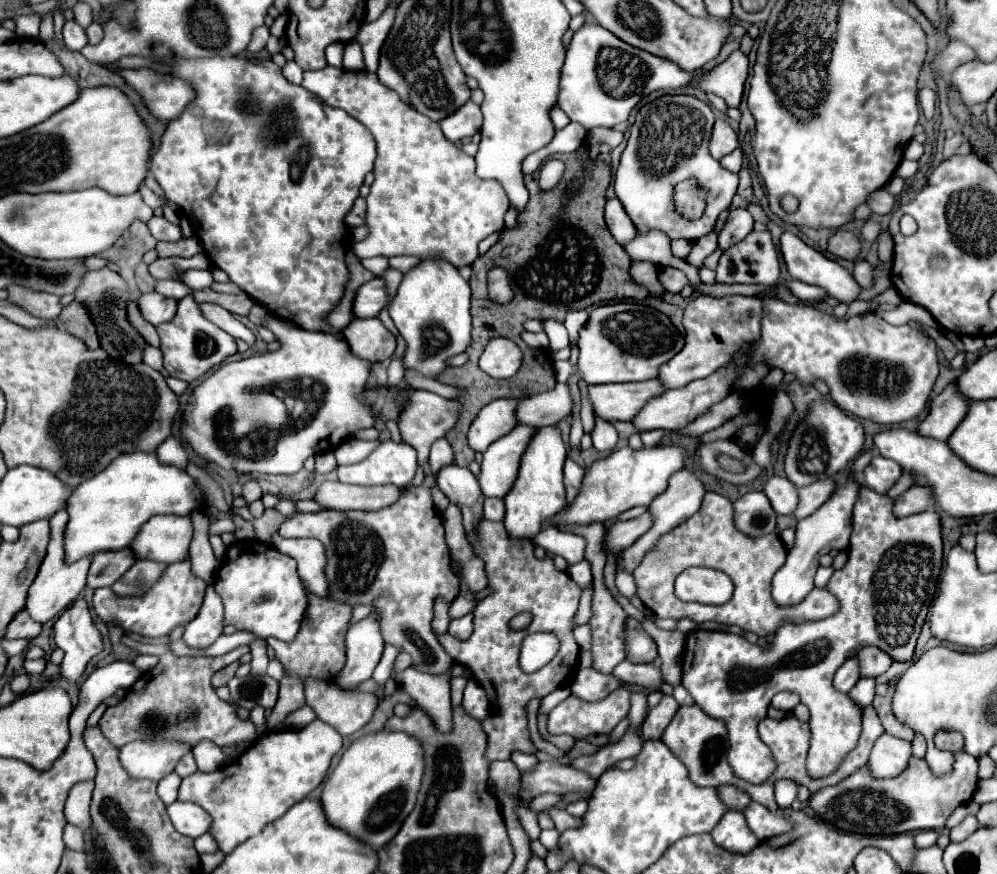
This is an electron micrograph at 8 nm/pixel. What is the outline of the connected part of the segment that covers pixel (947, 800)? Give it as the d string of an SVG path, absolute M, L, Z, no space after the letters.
M966 752L956 754L954 770L950 774L944 774L942 778L934 776L928 770L924 760L912 756L908 768L890 780L878 780L878 778L870 776L868 766L862 766L862 768L858 768L858 772L854 772L846 780L814 792L808 800L808 808L812 808L816 812L816 816L826 820L828 824L832 824L844 832L854 832L854 834L888 834L890 836L890 834L902 834L902 832L910 832L910 830L940 830L940 828L944 828L948 816L960 804L964 804L972 798L976 784L978 784L978 760Z

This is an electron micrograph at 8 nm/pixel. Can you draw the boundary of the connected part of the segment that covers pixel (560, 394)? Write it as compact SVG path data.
M556 384L554 390L542 392L538 396L520 400L516 408L518 424L526 424L532 428L558 424L566 416L570 416L572 398L566 384Z

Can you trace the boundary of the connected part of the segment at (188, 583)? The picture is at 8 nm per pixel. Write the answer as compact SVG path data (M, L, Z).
M180 560L162 572L162 576L150 586L150 590L142 596L116 596L110 588L98 588L94 590L92 606L94 612L106 622L122 628L124 632L140 634L146 638L160 638L168 636L176 626L186 626L190 620L194 620L198 608L204 600L206 582L192 574L190 560Z

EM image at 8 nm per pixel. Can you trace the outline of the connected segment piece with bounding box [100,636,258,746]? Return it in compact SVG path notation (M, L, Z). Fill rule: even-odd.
M130 636L122 638L124 644L134 648L140 654L156 654L160 662L146 672L126 694L126 698L110 706L104 716L100 718L102 734L114 744L124 746L138 738L176 738L188 742L190 746L198 744L200 740L212 740L218 746L230 744L246 744L258 738L258 730L252 722L242 720L236 712L236 706L224 702L216 696L210 678L220 668L228 666L230 662L238 660L242 654L248 654L248 646L238 646L222 656L174 656L168 650L168 644L142 644L132 640Z

